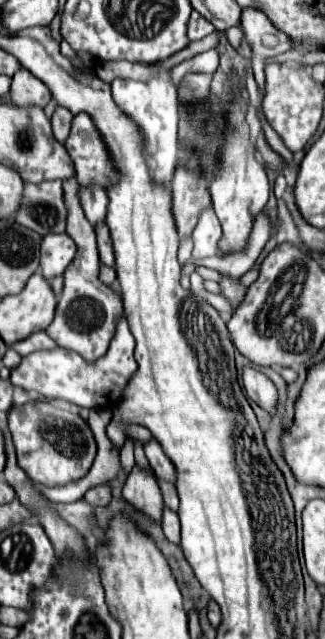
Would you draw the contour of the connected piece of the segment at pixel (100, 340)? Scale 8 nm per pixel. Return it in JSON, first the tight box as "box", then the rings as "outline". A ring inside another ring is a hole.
{"box":[47,177,123,361],"outline":[[[69,177],[63,181],[63,193],[65,193],[65,207],[67,207],[67,235],[73,237],[77,243],[77,255],[69,263],[65,271],[65,285],[63,293],[57,305],[57,313],[53,323],[47,327],[47,335],[61,347],[77,351],[85,361],[97,359],[97,347],[109,347],[109,341],[115,335],[115,319],[123,311],[123,301],[119,293],[115,293],[111,287],[103,285],[99,281],[99,255],[95,245],[95,229],[85,219],[81,201],[79,201],[79,189],[75,177]]]}

